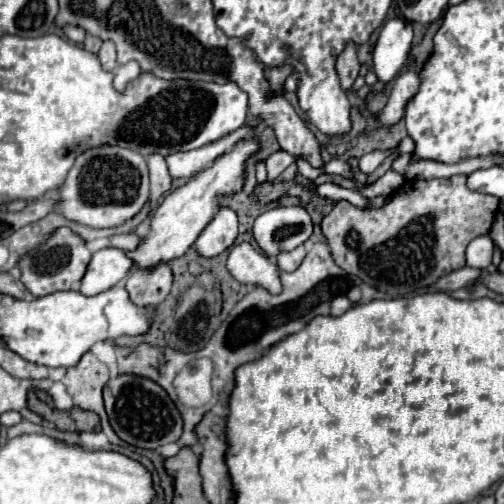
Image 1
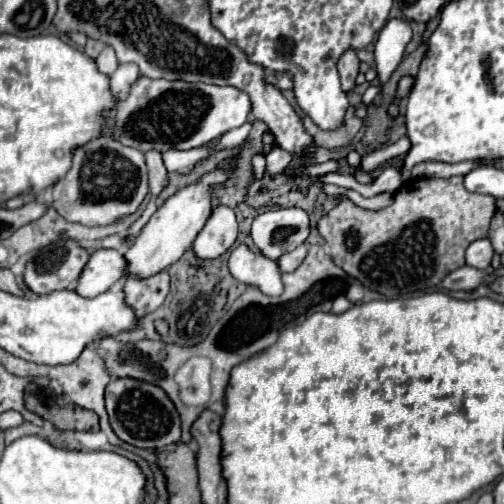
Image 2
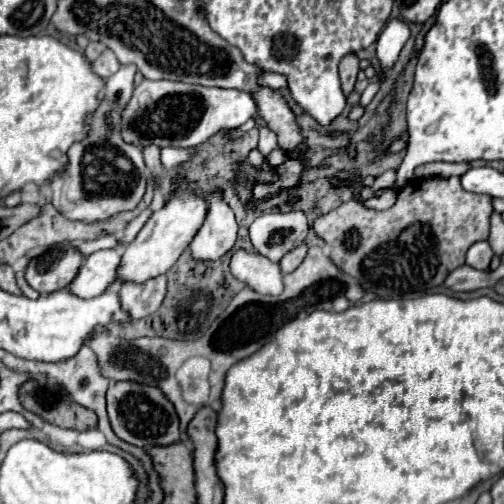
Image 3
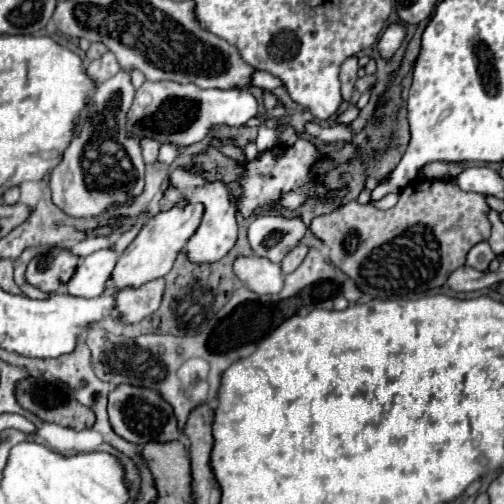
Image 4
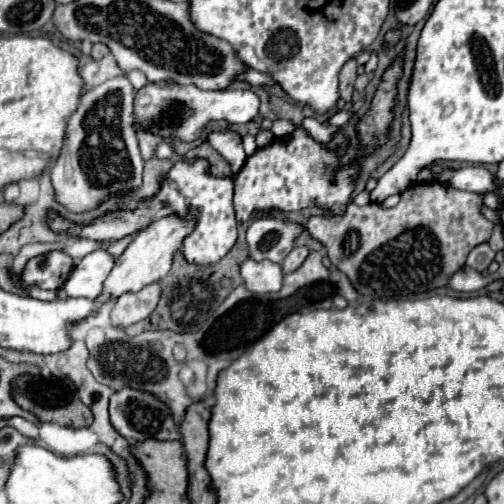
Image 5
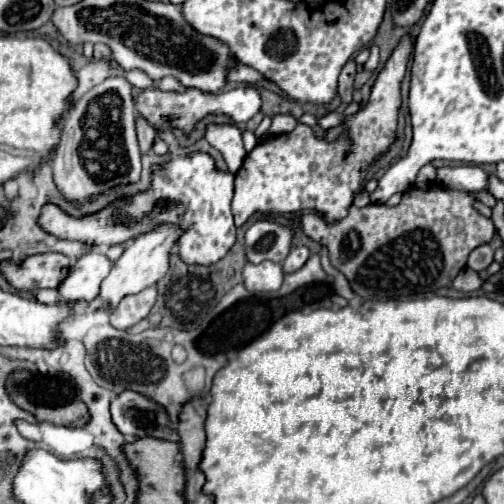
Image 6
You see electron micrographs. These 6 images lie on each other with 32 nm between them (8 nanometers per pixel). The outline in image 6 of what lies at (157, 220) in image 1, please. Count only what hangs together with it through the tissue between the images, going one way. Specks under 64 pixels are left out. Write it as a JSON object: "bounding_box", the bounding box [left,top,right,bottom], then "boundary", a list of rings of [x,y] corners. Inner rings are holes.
{"bounding_box":[98,224,182,310],"boundary":[[[162,224],[160,228],[148,232],[148,234],[142,234],[138,236],[136,240],[132,240],[124,254],[120,256],[120,260],[114,262],[110,274],[102,280],[102,286],[100,286],[100,294],[98,294],[98,300],[102,304],[106,304],[108,310],[116,308],[116,304],[124,298],[124,296],[130,296],[130,294],[136,294],[136,292],[142,292],[144,288],[150,288],[154,286],[168,270],[168,254],[170,254],[170,248],[176,244],[176,240],[180,238],[182,230],[178,226],[172,226],[172,224]]]}

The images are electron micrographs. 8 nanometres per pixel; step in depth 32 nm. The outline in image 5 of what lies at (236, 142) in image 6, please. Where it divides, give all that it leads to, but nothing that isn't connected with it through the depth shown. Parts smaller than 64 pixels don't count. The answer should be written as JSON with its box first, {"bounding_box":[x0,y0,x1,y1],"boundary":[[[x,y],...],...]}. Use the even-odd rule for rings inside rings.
{"bounding_box":[208,130,246,174],"boundary":[[[234,130],[210,132],[208,142],[212,148],[216,148],[230,162],[232,174],[236,174],[242,168],[242,164],[246,160],[246,152],[242,148],[242,138],[238,132],[234,132]]]}

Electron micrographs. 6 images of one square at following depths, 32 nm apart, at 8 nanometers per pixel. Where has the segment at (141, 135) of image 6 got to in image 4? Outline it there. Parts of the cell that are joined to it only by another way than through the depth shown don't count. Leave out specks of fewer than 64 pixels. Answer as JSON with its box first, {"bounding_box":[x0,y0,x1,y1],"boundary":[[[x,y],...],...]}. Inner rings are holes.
{"bounding_box":[140,140,160,164],"boundary":[[[142,140],[140,148],[142,148],[142,156],[144,156],[146,164],[150,164],[150,162],[154,162],[158,158],[160,144],[156,144],[156,140]]]}

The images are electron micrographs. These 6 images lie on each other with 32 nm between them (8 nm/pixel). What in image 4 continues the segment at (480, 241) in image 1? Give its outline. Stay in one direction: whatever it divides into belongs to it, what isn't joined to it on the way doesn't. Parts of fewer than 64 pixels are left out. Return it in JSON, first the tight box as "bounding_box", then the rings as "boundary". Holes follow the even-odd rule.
{"bounding_box":[466,242,496,272],"boundary":[[[480,242],[480,244],[476,244],[476,246],[468,252],[466,264],[472,266],[472,268],[476,268],[476,270],[480,270],[480,272],[486,272],[488,266],[490,266],[490,262],[494,260],[494,256],[496,256],[496,254],[494,254],[492,248],[488,246],[488,242]]]}

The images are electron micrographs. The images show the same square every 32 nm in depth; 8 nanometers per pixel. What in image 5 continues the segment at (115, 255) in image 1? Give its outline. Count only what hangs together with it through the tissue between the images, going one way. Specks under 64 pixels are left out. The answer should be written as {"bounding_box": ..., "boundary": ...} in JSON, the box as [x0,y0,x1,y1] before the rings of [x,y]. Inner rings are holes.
{"bounding_box":[58,250,114,300],"boundary":[[[104,250],[90,252],[88,256],[76,262],[76,266],[72,268],[72,276],[68,276],[68,280],[58,290],[60,296],[88,298],[88,300],[98,298],[102,292],[102,282],[110,274],[112,266],[114,258],[108,252]]]}

